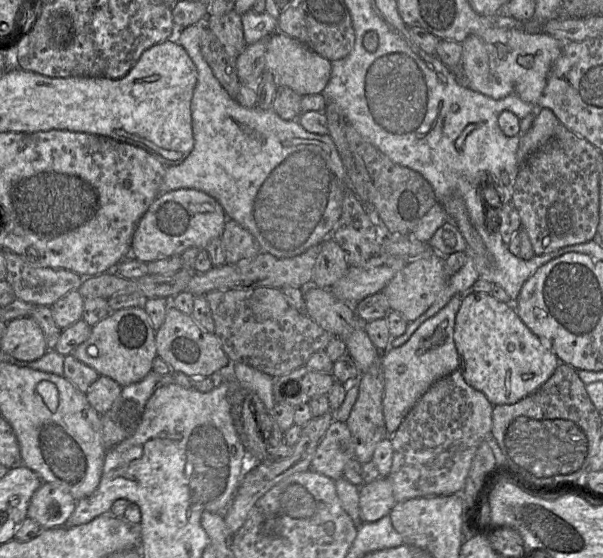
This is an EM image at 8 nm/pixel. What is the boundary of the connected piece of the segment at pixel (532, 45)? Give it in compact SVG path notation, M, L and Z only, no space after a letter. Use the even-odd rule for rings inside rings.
M508 28L487 29L482 34L468 36L461 44L461 64L470 89L493 99L514 94L532 104L537 104L540 99L564 45L547 33L526 33Z

